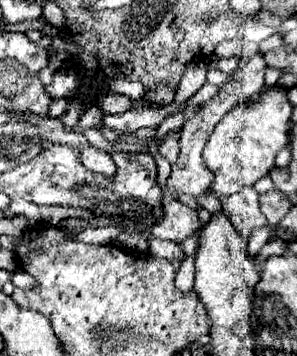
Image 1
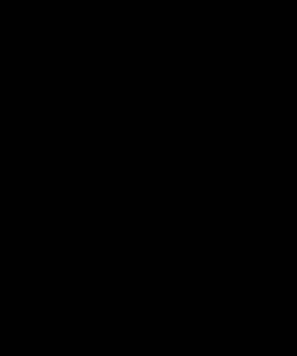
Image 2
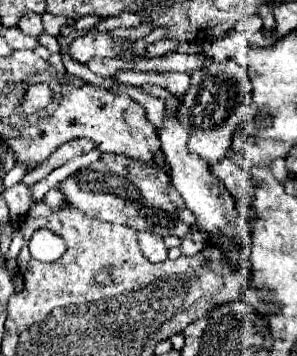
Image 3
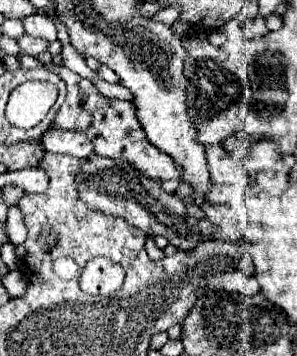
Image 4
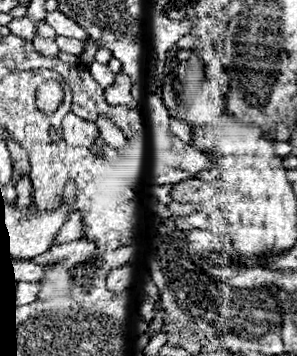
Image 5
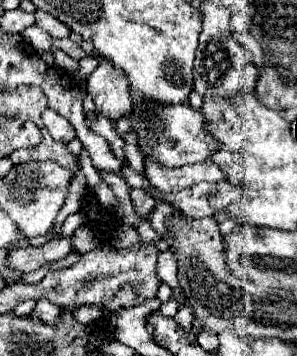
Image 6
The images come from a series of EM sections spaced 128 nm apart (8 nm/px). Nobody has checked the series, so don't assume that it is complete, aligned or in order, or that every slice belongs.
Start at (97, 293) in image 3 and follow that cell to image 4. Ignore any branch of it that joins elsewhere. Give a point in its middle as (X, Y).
(85, 347)

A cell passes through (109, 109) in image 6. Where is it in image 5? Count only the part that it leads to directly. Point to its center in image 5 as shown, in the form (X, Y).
(119, 94)

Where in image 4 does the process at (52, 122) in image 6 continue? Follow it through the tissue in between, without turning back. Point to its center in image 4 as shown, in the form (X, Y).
(68, 143)

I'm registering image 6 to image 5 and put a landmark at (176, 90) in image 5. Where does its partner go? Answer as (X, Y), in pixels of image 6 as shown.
(204, 90)

